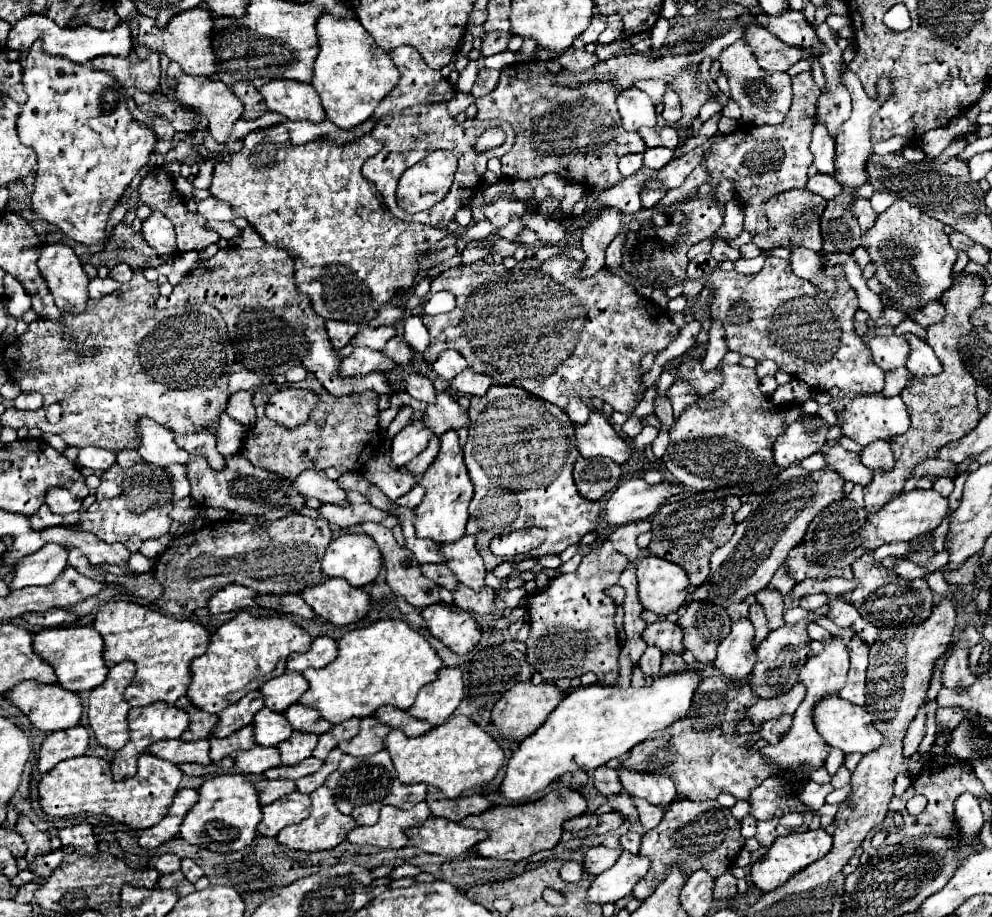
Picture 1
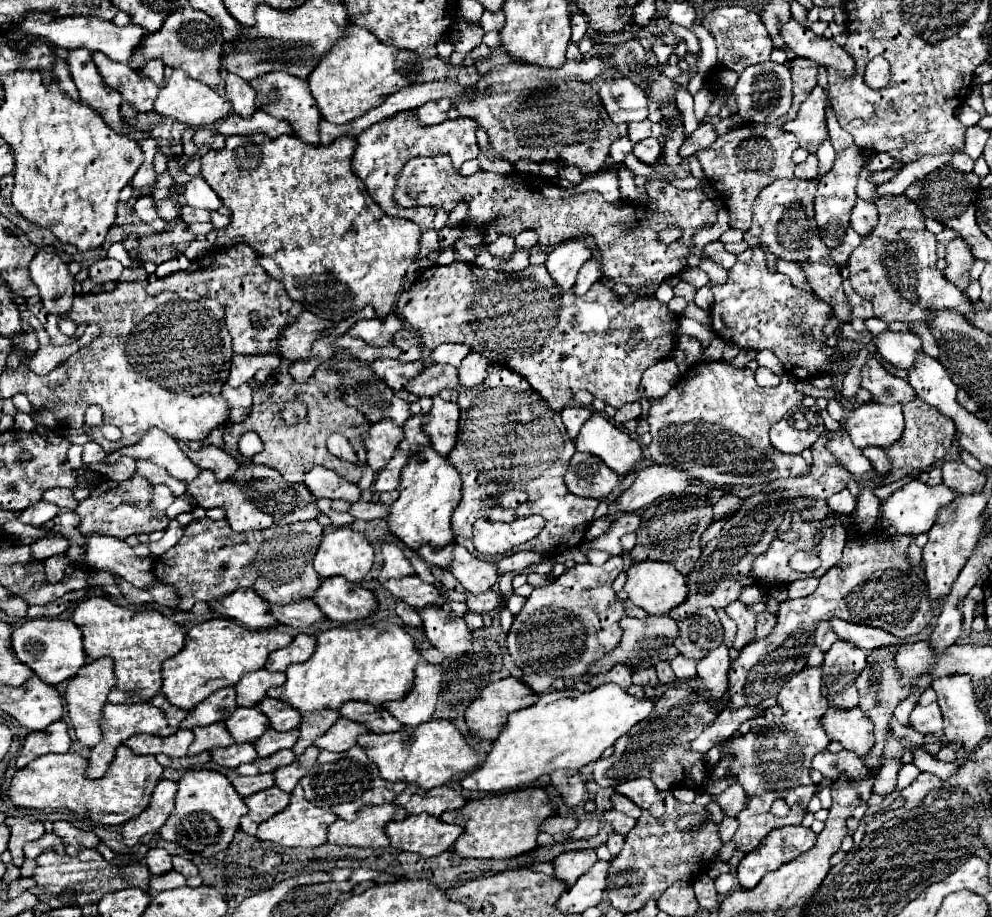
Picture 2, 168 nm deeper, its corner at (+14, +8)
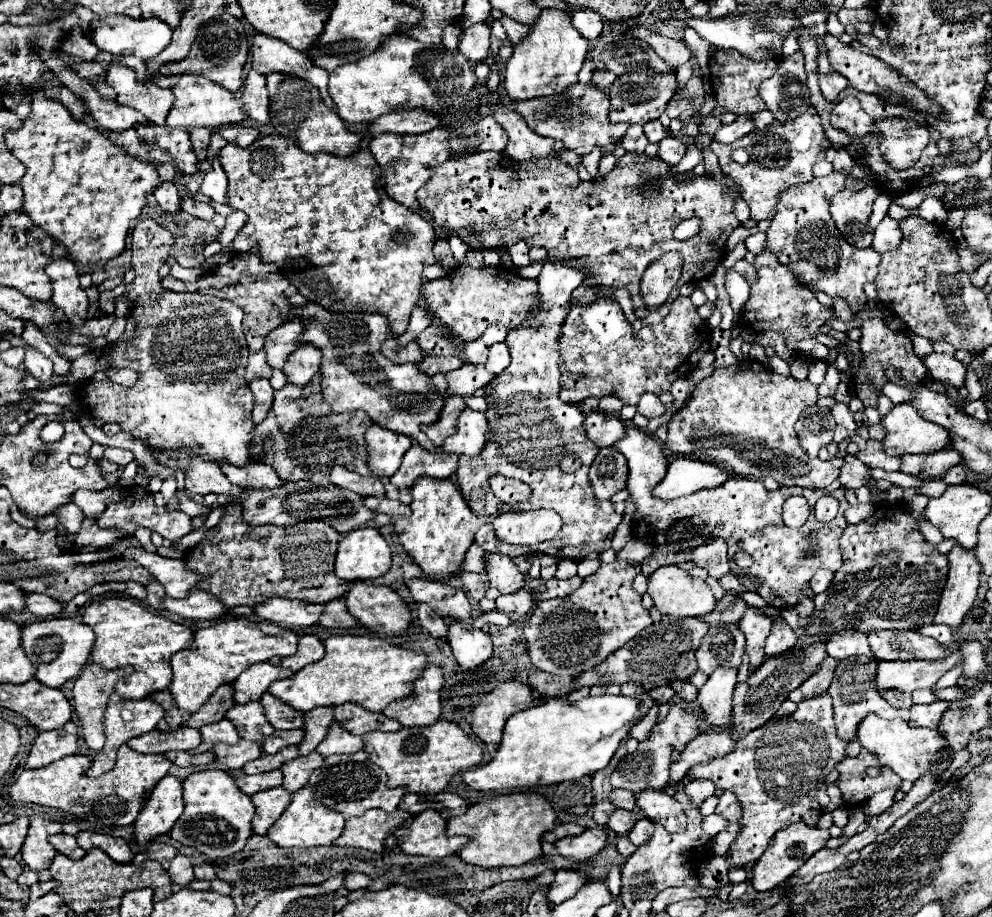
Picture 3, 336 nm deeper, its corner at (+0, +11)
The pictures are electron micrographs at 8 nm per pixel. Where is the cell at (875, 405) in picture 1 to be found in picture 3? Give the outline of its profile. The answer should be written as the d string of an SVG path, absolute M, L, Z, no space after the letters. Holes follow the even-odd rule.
M900 403L882 417L880 425L886 431L882 439L888 455L904 453L934 453L948 445L950 437L940 425L922 419L910 403Z

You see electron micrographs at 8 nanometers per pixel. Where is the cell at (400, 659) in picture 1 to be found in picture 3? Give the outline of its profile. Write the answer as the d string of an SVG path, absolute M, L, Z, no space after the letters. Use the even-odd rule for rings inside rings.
M332 635L324 641L324 645L326 655L318 663L306 665L288 679L274 681L268 691L298 711L352 701L376 713L384 711L390 701L408 697L412 693L414 681L426 667L426 655L422 651L404 649L380 637Z

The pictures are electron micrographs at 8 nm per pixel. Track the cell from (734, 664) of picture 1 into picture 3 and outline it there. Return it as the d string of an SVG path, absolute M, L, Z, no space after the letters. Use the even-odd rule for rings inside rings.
M716 669L704 687L698 691L698 703L706 713L706 721L712 727L728 725L732 721L732 697L736 687L736 671L738 669Z

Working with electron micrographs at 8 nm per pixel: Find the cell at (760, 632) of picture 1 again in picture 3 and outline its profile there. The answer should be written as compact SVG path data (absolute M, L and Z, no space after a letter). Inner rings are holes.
M748 607L740 619L740 631L746 635L746 653L750 657L750 671L764 661L764 641L770 633L772 621L780 617L780 611L768 607L766 613L758 613L756 607Z

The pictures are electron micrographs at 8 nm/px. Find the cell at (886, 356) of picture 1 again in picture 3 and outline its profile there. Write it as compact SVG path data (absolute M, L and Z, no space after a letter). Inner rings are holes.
M928 353L922 357L922 363L924 367L930 371L930 375L936 379L936 381L944 381L944 383L950 383L954 387L960 387L962 393L968 393L964 389L964 377L966 377L966 367L956 361L952 355L948 353Z

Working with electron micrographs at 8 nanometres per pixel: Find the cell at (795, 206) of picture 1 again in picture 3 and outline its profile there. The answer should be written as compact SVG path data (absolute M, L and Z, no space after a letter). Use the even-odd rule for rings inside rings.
M834 171L826 177L812 179L810 183L784 189L784 193L780 193L778 197L776 213L766 233L768 249L776 253L780 263L792 269L800 283L814 285L814 289L818 291L842 297L856 313L858 307L866 301L864 283L874 281L878 273L880 253L876 253L872 247L858 249L846 243L830 217L830 197L844 187L846 177L846 171Z

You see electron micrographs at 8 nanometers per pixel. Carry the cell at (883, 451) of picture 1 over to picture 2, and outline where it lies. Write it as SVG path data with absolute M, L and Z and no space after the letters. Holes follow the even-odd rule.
M864 448L862 450L866 458L870 458L870 462L874 464L874 470L878 472L878 476L886 476L892 470L892 464L886 456L886 452L882 448Z

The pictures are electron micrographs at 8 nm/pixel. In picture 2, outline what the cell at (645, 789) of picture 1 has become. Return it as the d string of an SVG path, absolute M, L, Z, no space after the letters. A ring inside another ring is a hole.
M648 778L628 780L624 784L618 784L616 790L622 796L630 798L638 808L648 810L654 818L660 818L664 814L664 798Z

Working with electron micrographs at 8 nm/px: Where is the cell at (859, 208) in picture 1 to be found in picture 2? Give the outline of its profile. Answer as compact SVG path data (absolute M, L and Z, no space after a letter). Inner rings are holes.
M858 198L856 206L854 206L854 212L852 212L852 226L854 226L854 230L856 230L862 238L866 238L866 236L872 234L872 230L874 230L876 224L878 224L876 204Z

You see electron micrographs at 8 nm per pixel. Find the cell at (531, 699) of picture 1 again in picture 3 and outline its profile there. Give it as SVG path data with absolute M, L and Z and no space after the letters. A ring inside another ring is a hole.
M522 681L500 683L484 695L472 711L472 731L484 743L500 743L504 723L510 715L532 707L532 687Z

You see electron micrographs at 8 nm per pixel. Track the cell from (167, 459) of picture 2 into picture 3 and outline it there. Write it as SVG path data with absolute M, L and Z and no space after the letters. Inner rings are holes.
M192 455L188 459L186 489L192 493L200 493L200 495L216 493L216 495L238 497L242 493L242 487L232 485L214 461L204 461L198 455Z

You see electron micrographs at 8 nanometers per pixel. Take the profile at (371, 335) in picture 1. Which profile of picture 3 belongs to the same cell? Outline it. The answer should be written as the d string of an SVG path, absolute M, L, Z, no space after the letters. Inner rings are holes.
M414 307L414 309L412 309L412 317L410 317L408 329L406 329L402 335L396 335L394 339L400 341L400 345L406 345L406 343L414 341L430 323L432 323L432 319L428 317L428 313L426 313L422 307Z

